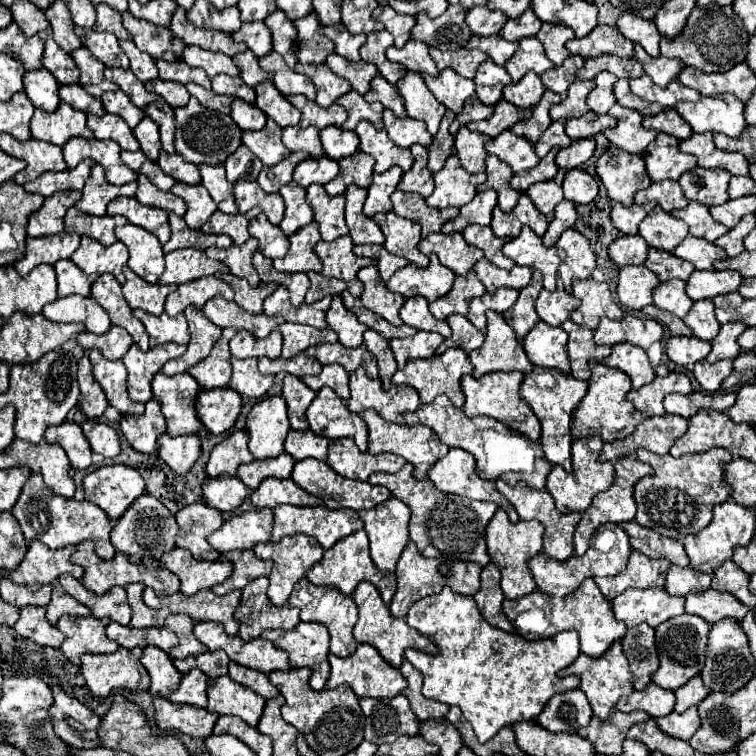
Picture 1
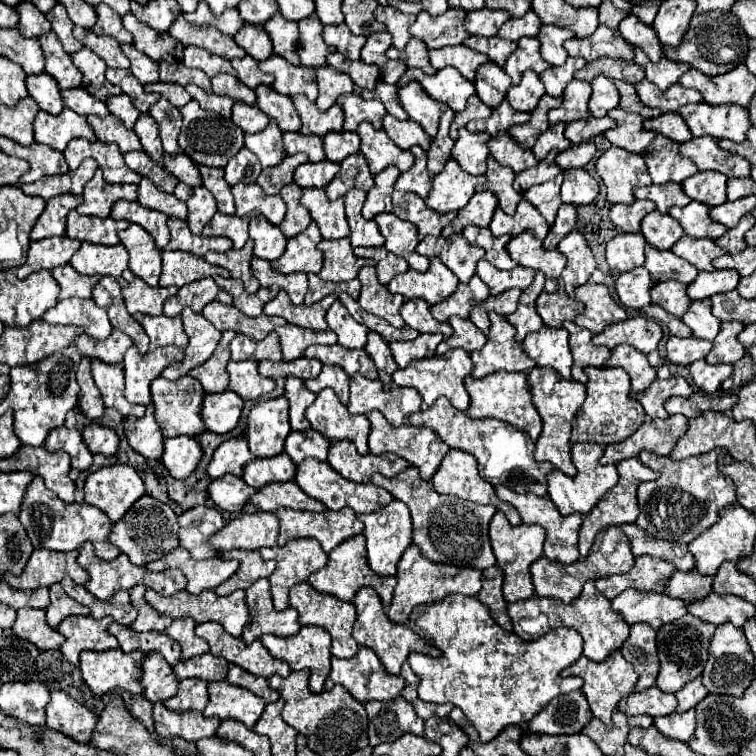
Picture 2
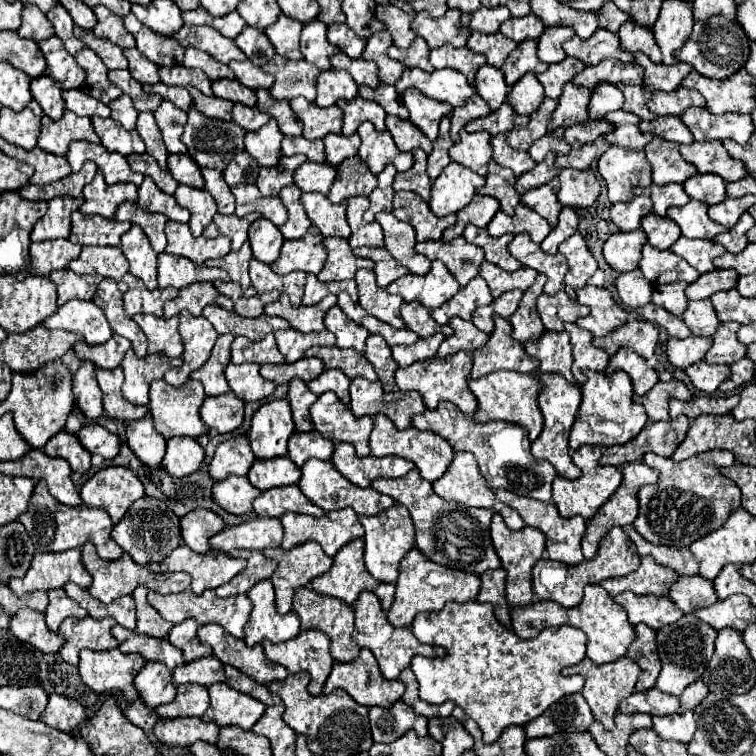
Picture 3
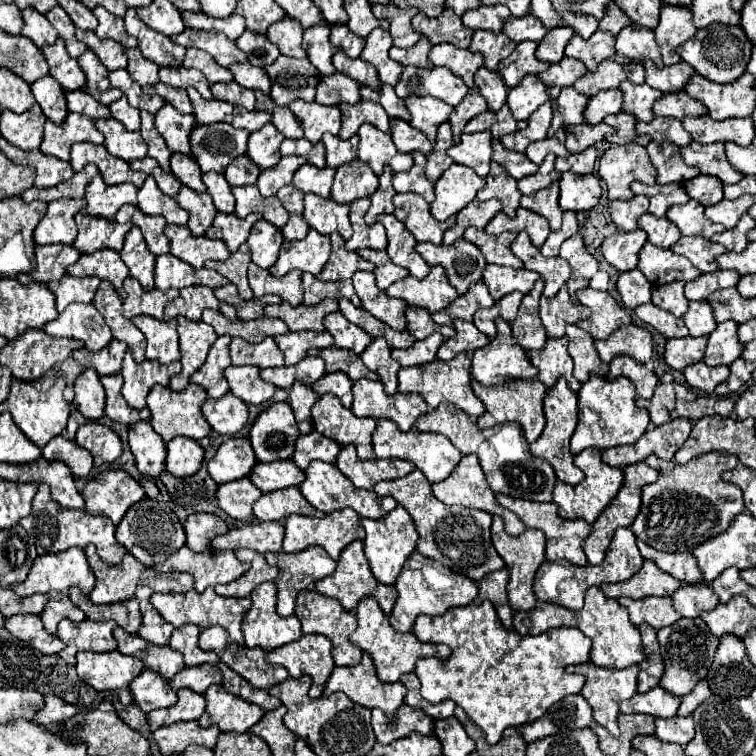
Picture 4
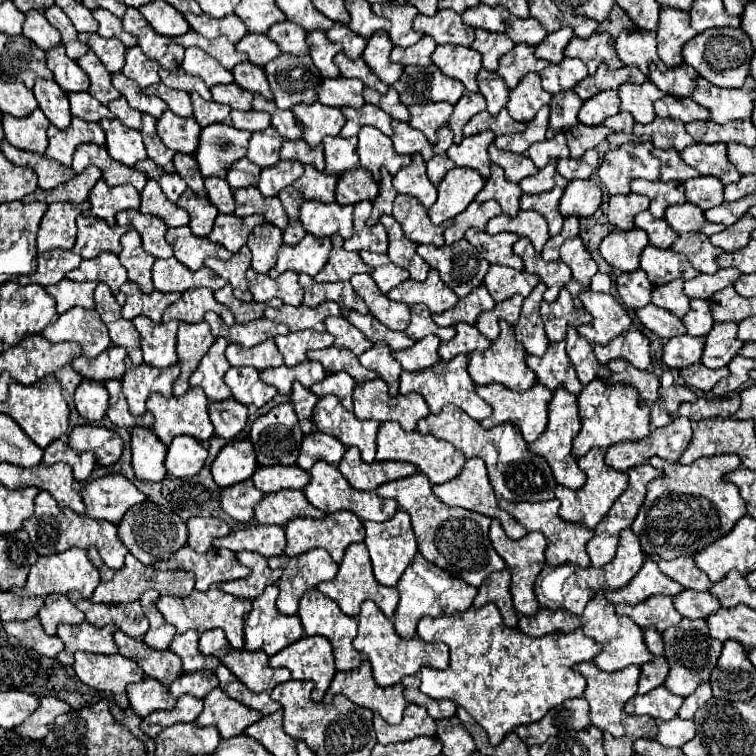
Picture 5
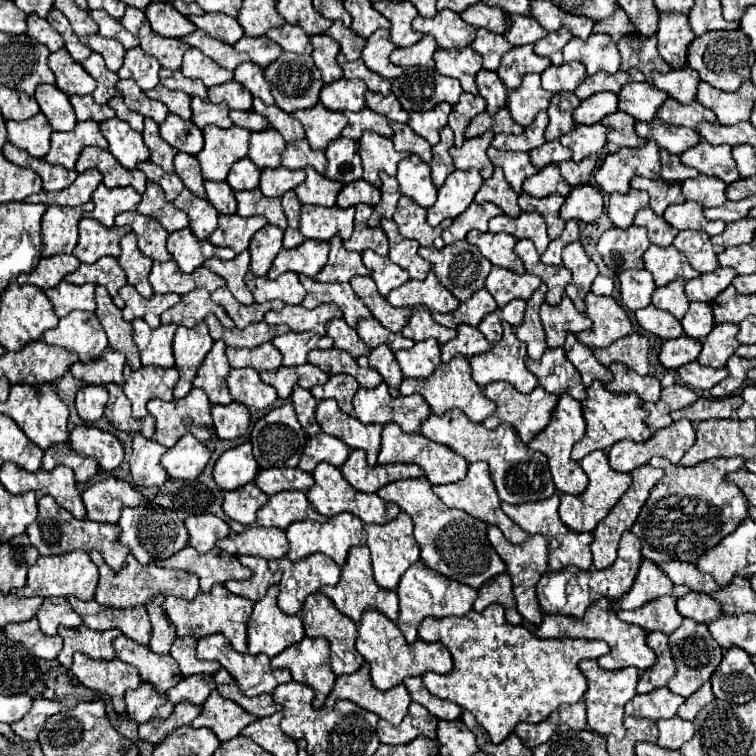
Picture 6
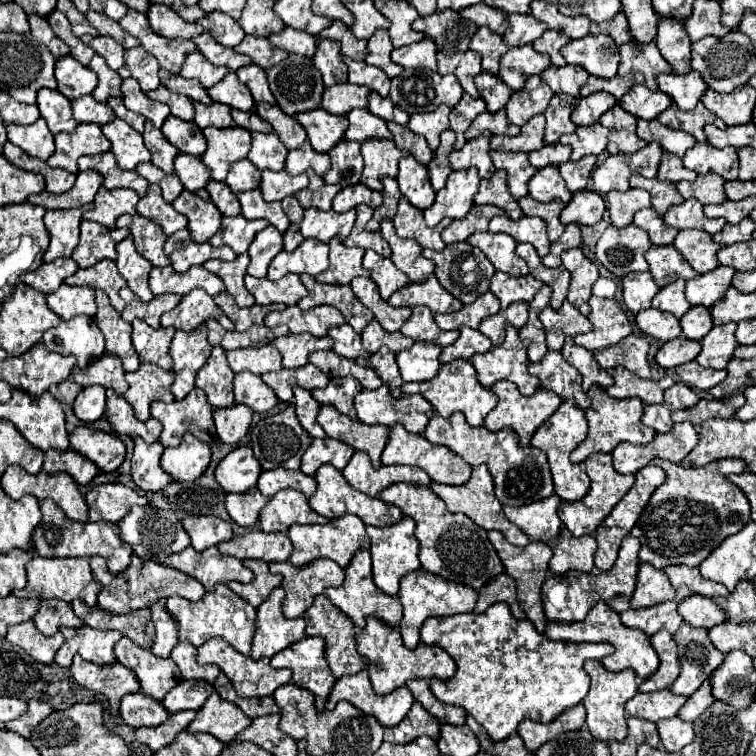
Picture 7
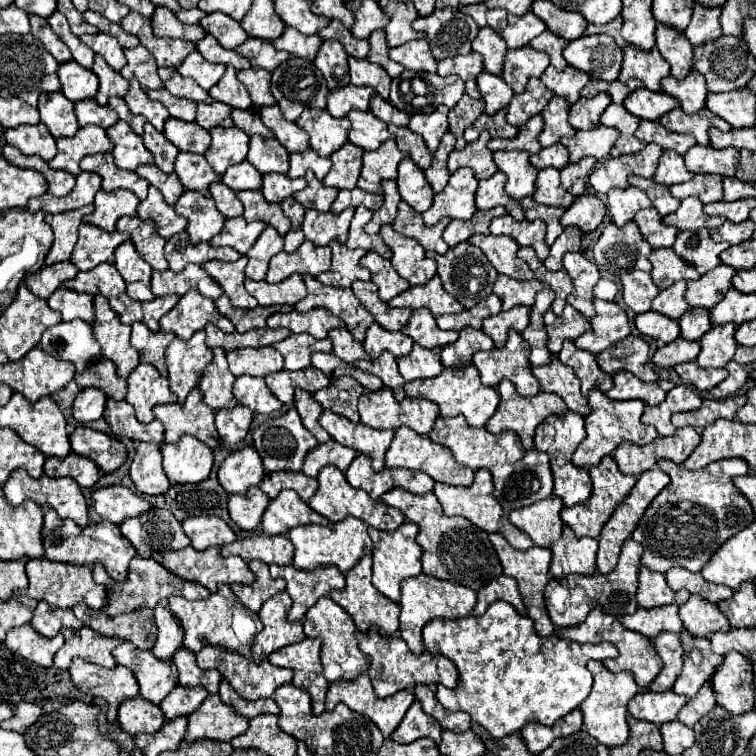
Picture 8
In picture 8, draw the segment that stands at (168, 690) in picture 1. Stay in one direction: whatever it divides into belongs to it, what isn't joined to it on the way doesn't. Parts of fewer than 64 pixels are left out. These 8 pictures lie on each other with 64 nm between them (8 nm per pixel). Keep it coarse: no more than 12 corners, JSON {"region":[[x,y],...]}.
{"region":[[140,700],[118,708],[118,726],[130,736],[156,734],[160,708]]}

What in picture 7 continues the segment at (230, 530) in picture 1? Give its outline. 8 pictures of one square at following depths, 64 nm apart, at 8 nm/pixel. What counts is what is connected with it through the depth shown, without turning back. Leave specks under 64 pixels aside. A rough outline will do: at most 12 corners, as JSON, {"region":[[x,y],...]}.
{"region":[[252,530],[218,544],[224,556],[286,562],[292,542],[282,532]]}

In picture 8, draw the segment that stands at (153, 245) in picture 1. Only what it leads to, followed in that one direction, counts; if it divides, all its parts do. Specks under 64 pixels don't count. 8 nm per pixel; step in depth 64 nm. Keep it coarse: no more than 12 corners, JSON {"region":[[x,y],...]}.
{"region":[[132,240],[116,248],[114,266],[132,300],[154,300],[152,268]]}

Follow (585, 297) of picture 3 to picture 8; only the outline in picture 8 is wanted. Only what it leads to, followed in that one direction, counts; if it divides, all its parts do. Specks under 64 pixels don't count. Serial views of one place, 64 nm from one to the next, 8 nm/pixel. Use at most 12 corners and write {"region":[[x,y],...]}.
{"region":[[594,300],[592,330],[576,338],[580,350],[600,354],[630,334],[616,302]]}

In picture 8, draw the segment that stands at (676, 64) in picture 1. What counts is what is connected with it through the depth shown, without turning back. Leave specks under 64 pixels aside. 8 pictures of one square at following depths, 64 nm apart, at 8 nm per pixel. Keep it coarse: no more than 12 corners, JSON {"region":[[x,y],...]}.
{"region":[[696,70],[684,80],[666,76],[662,90],[696,114],[706,106],[706,80]]}

